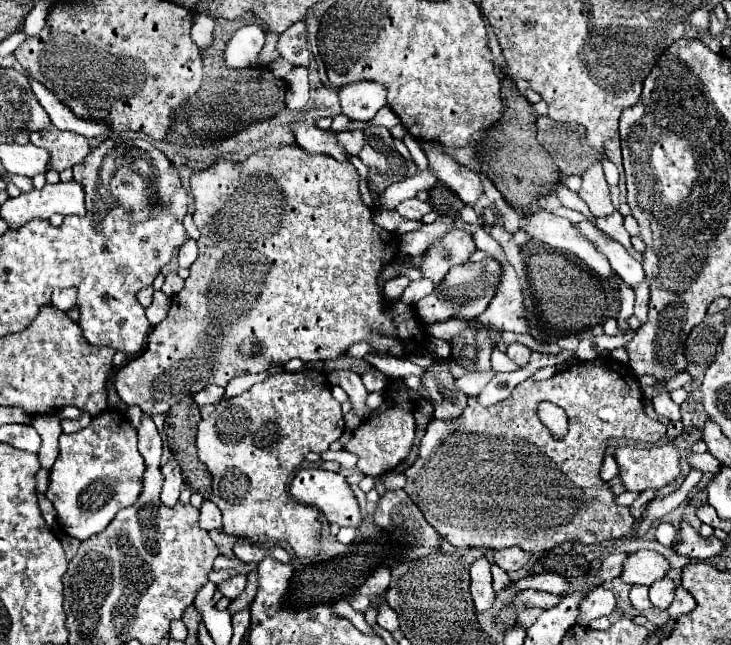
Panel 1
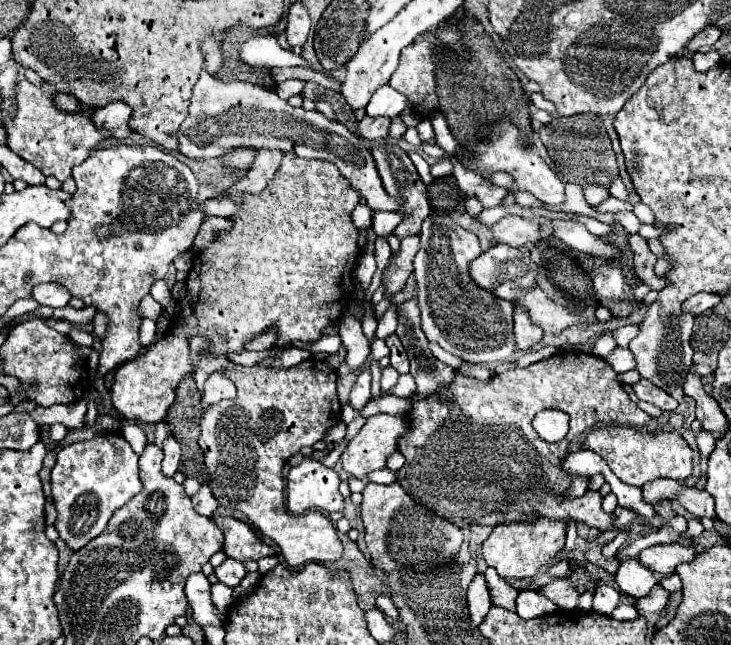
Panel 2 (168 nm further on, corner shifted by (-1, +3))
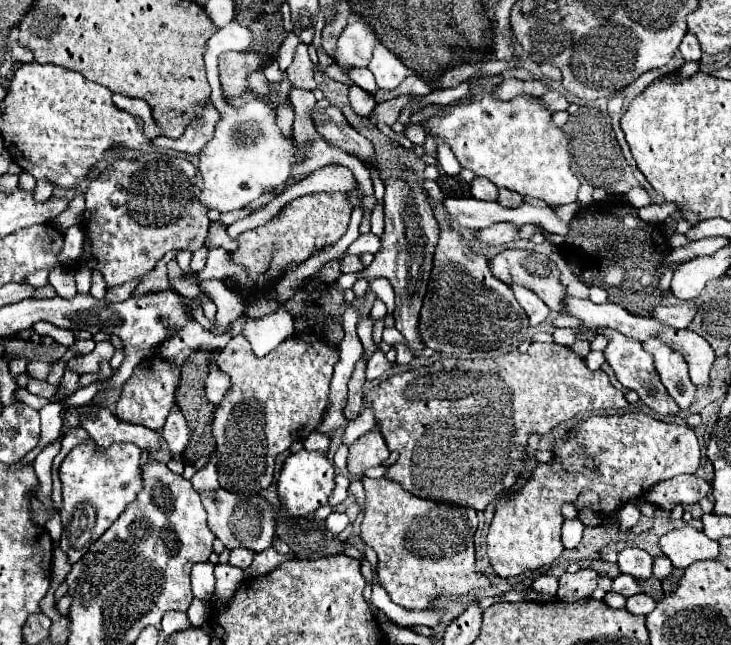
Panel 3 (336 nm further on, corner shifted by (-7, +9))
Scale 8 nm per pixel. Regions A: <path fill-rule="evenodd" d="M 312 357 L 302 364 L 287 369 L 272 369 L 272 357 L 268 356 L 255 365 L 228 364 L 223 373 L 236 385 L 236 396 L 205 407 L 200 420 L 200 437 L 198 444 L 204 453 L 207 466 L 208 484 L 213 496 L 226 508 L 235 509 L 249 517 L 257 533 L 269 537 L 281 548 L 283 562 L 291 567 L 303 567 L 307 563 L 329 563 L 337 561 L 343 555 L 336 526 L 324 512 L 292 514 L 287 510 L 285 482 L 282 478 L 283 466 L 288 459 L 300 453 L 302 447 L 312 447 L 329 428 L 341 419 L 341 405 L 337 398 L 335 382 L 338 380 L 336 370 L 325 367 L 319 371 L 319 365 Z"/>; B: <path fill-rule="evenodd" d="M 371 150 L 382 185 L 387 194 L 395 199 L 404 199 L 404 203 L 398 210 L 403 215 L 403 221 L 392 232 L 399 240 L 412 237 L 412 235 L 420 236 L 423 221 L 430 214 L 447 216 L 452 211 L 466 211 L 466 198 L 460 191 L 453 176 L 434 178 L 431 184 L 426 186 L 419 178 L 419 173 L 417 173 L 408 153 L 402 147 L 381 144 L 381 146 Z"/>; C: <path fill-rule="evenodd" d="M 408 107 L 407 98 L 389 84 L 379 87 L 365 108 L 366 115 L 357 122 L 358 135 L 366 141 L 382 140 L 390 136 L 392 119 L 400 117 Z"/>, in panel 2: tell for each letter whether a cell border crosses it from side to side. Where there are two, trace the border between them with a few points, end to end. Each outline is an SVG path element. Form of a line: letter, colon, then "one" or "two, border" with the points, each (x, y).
A: one
B: two, border (427, 186), (427, 200), (432, 213)
C: two, border (366, 115), (383, 115), (391, 120)

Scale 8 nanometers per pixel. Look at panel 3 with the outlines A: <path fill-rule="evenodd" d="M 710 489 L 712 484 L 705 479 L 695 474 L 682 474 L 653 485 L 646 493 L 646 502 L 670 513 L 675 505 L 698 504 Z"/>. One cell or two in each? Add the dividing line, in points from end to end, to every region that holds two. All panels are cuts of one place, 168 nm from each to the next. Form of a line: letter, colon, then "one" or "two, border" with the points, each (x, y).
A: one

